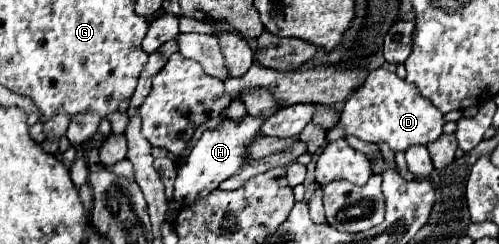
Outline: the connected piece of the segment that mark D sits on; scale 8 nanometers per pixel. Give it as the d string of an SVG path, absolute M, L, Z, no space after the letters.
M380 68L372 70L366 84L346 100L340 126L328 130L326 138L336 140L352 134L364 142L386 142L394 152L406 152L408 146L438 140L444 124L444 114L430 100L426 100L416 86L410 86L394 72Z

